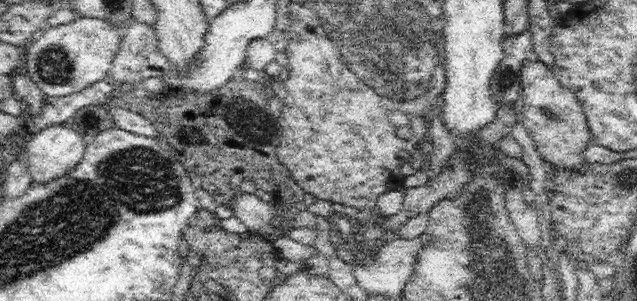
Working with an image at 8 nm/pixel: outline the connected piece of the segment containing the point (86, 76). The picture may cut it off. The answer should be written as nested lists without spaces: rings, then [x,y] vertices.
[[[77,17],[70,23],[49,26],[42,36],[27,47],[26,73],[44,95],[67,96],[104,79],[112,67],[112,60],[120,50],[124,27],[92,17]]]

